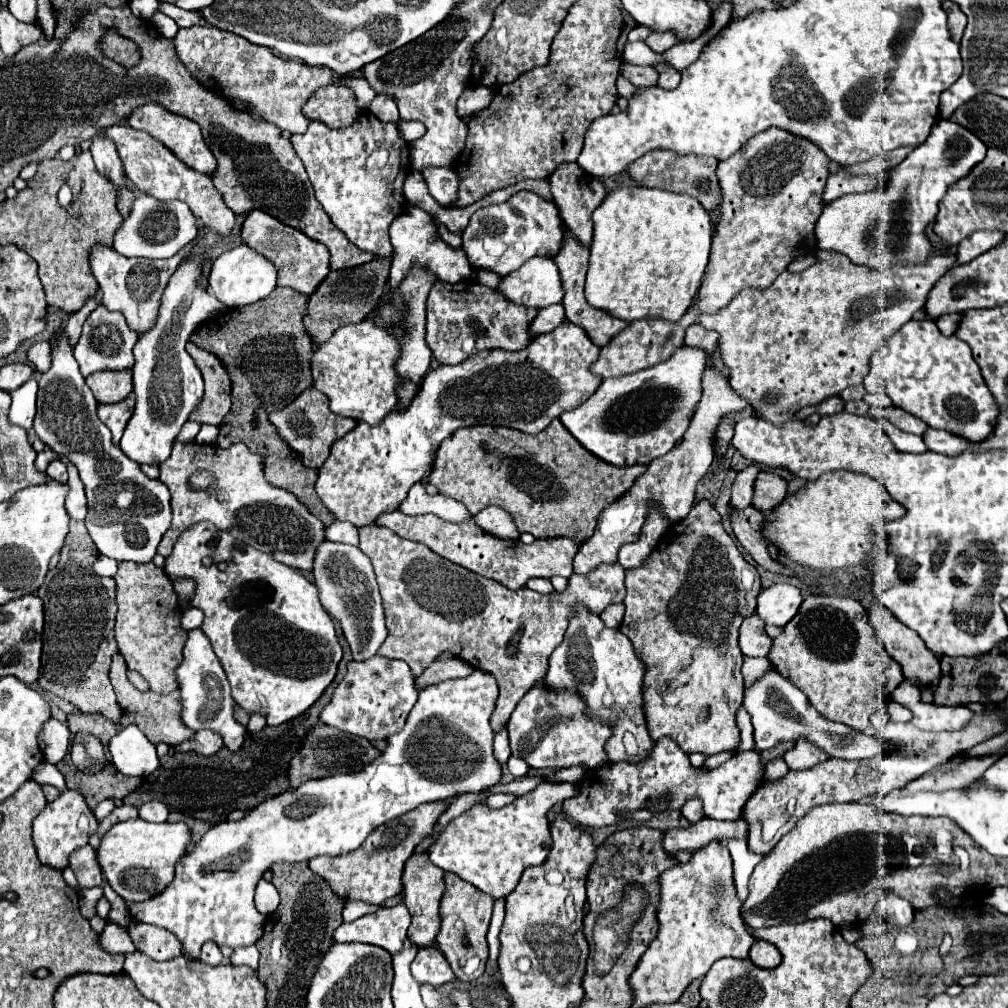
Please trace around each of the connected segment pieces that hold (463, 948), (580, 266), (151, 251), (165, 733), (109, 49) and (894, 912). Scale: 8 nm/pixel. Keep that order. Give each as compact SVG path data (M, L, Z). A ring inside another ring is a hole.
M445 872L445 894L441 900L441 930L437 936L437 946L439 950L447 956L455 976L461 982L473 982L477 980L483 970L485 970L485 960L487 960L487 928L489 928L489 920L491 920L491 912L493 912L493 898L485 892L481 892L479 888L473 888L469 882L461 880L457 874L453 872ZM471 956L479 956L481 958L481 966L475 974L467 976L463 974L463 966Z
M563 226L563 242L561 242L561 250L559 254L553 258L553 262L559 268L561 280L563 280L563 288L565 288L565 296L563 296L563 308L565 308L565 318L581 328L585 328L587 336L597 344L603 346L607 340L611 340L615 334L619 334L627 324L623 320L617 320L615 316L609 316L607 312L601 312L599 308L593 308L587 300L585 300L585 276L587 276L587 258L589 258L589 248L583 246L579 240L573 240L573 234L569 232L569 228Z
M139 196L131 208L129 218L125 218L117 230L113 248L121 254L131 254L133 258L171 258L195 236L195 216L183 202L161 202L153 196Z
M115 654L113 656L113 662L111 662L111 670L109 670L109 678L111 678L111 684L115 688L115 694L117 694L117 702L121 704L123 708L123 720L121 720L121 726L129 726L129 724L137 724L141 728L141 732L149 738L149 742L153 744L159 744L159 742L165 742L169 746L175 746L175 744L181 744L181 742L187 742L193 738L193 730L191 728L185 728L185 724L181 724L181 698L179 698L179 690L171 692L169 696L159 696L155 692L139 692L125 676L125 660Z
M115 28L105 30L105 34L99 42L99 48L107 58L115 60L121 66L131 66L133 68L133 64L137 64L139 58L141 58L139 48L129 38L121 36Z
M885 896L877 904L877 916L883 918L889 926L905 928L913 922L913 908L899 896Z

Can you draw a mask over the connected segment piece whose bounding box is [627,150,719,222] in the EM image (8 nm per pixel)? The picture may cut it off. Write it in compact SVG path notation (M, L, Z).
M653 150L649 154L645 154L643 158L637 158L633 164L629 164L627 172L631 174L631 178L639 180L643 186L647 188L661 188L661 190L671 190L677 194L689 194L693 198L697 198L707 212L711 212L713 222L717 222L717 202L719 202L719 182L715 176L717 170L717 160L715 158L705 158L705 156L677 156L669 150Z

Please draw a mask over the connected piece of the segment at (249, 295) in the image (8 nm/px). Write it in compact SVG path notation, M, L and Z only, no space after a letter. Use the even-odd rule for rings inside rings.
M245 244L219 254L213 260L213 266L209 272L209 288L211 288L213 296L217 300L221 300L223 304L227 304L229 308L253 304L253 302L269 296L275 288L275 280L277 280L275 266Z

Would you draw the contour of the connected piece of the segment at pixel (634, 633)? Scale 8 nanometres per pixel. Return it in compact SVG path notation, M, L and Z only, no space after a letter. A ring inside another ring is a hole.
M697 500L693 504L693 508L689 510L689 514L685 518L681 518L679 522L675 522L665 538L657 544L657 548L653 550L653 554L647 558L647 562L641 568L629 570L625 576L625 588L627 588L627 596L625 596L625 616L623 622L619 626L619 630L633 642L635 652L639 654L639 658L647 664L647 672L643 678L643 710L645 710L645 720L647 720L647 730L651 734L651 738L661 738L661 736L671 736L683 752L691 754L691 752L703 752L707 756L723 752L723 750L733 750L739 744L739 728L735 726L735 710L737 706L741 706L743 702L743 676L741 676L741 664L743 664L743 654L737 646L737 636L739 636L739 626L741 622L751 616L755 612L757 606L757 594L761 590L761 582L759 582L759 574L757 570L741 556L735 540L725 532L721 516L717 510L713 510L713 506L709 504L709 500ZM745 574L751 574L751 580L745 580Z

